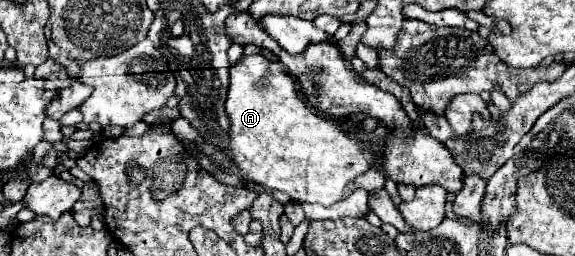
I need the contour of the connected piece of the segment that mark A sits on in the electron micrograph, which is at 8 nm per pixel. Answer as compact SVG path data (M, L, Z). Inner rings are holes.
M244 56L238 64L228 68L230 84L224 102L224 110L230 120L230 144L228 158L232 160L232 168L222 168L226 172L234 172L236 168L244 174L246 180L252 180L260 186L286 192L292 200L298 202L318 202L322 206L332 206L344 198L344 188L356 176L362 176L366 170L374 168L374 154L368 144L352 138L344 128L342 120L322 118L318 116L306 100L298 94L294 80L286 74L280 62L266 62L262 70L254 67L254 56Z

